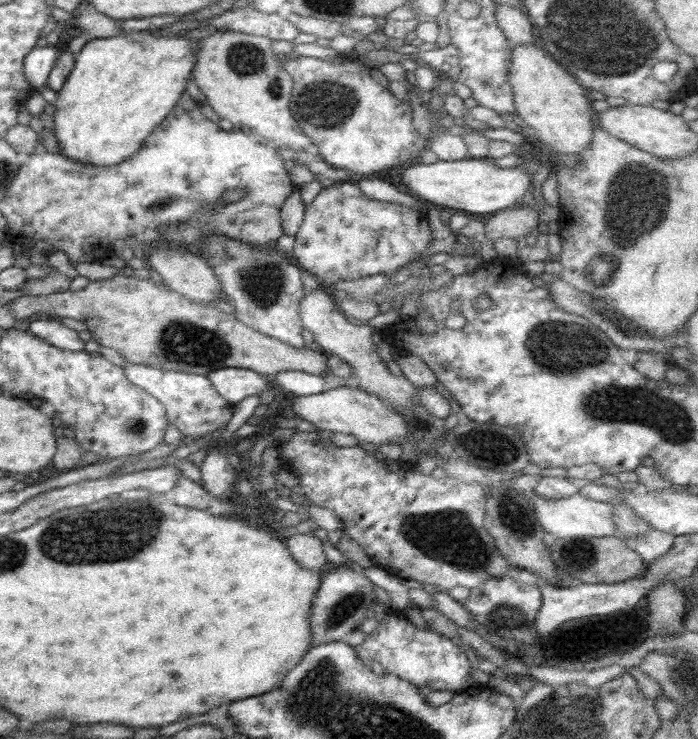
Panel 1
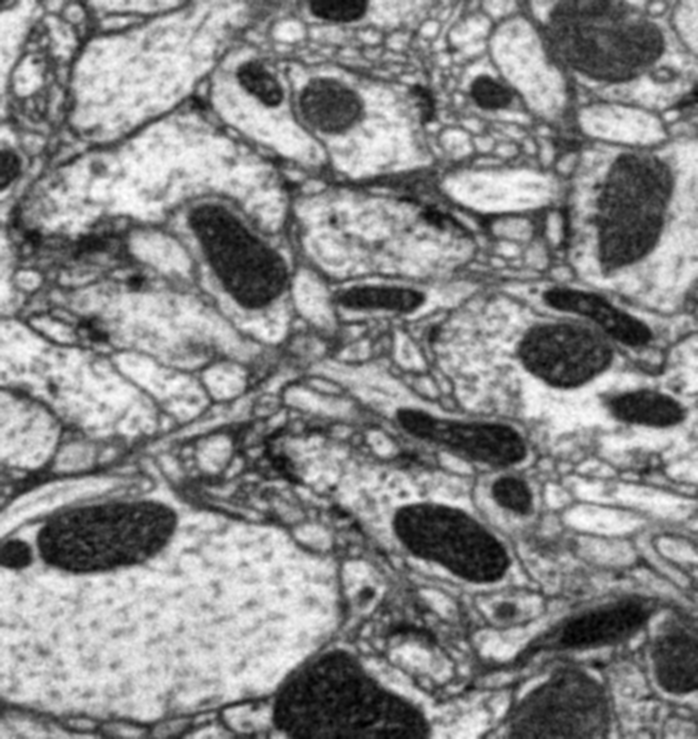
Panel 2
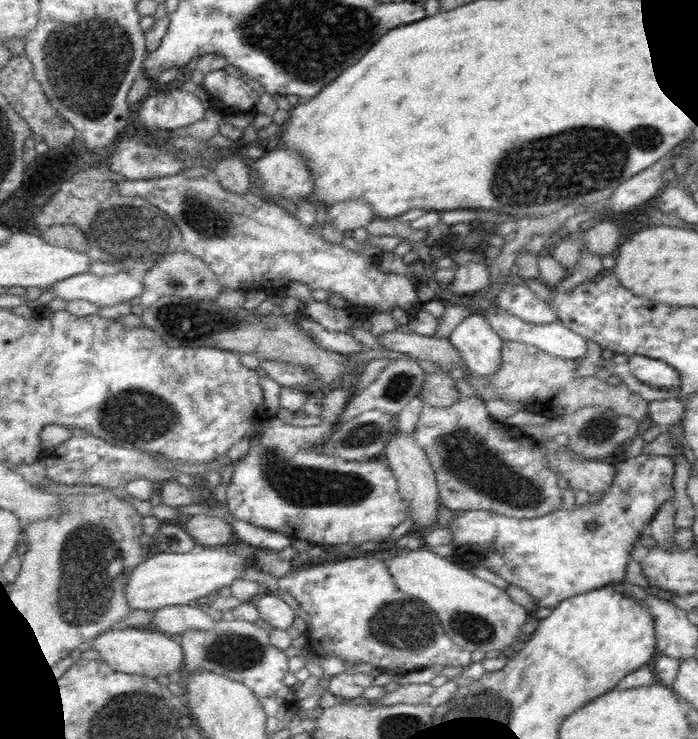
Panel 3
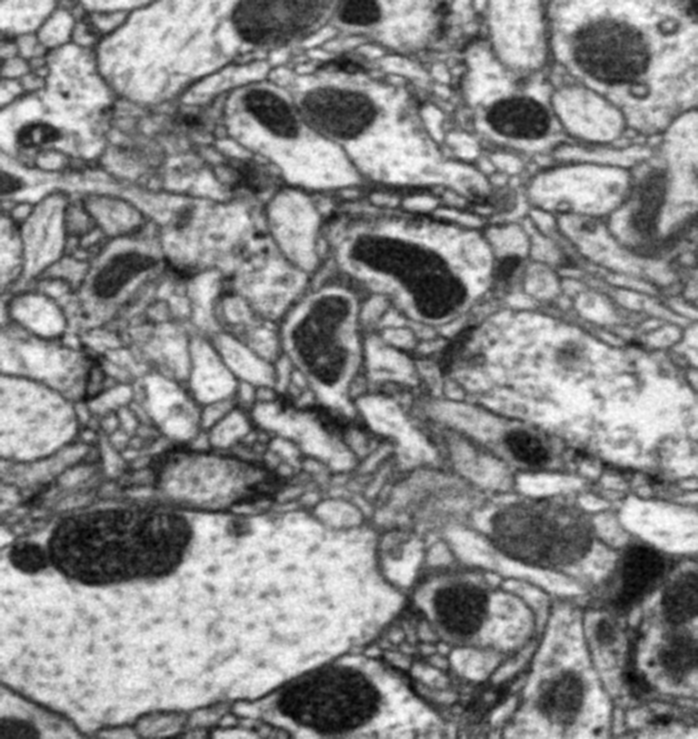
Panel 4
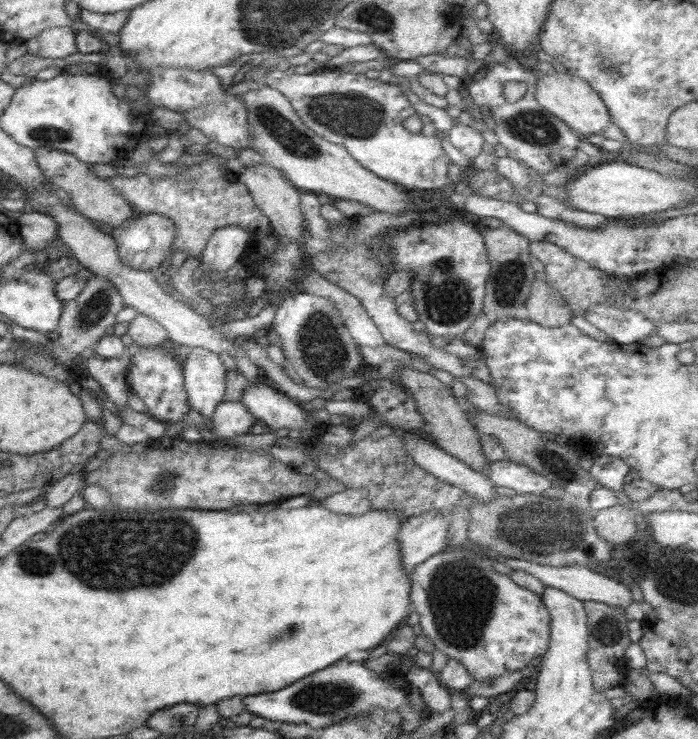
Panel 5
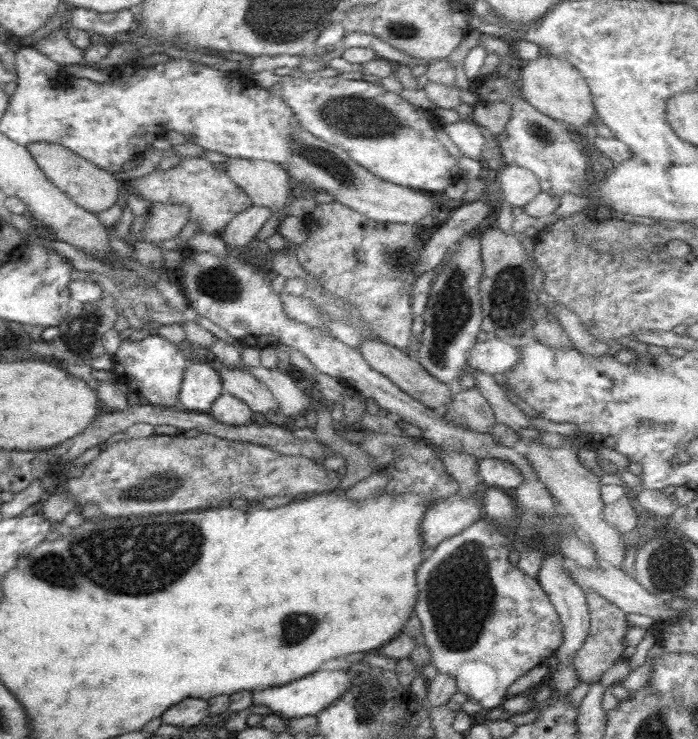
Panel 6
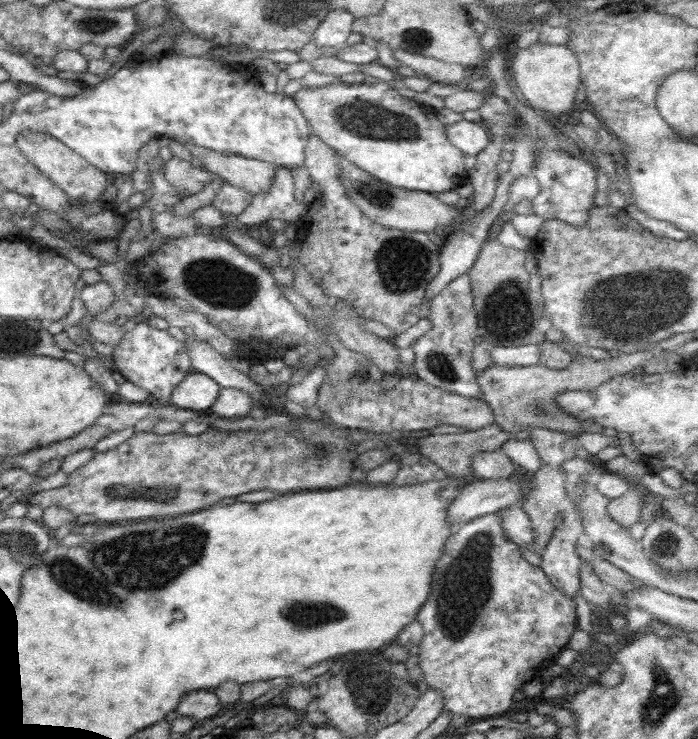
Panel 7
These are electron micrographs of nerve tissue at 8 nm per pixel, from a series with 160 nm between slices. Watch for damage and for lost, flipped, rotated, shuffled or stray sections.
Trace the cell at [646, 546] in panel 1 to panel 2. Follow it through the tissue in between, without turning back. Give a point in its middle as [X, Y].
[678, 550]

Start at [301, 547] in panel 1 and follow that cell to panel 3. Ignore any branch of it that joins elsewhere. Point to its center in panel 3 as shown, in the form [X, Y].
[346, 216]

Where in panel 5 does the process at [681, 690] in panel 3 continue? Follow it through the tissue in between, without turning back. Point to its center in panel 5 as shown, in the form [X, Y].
[57, 43]

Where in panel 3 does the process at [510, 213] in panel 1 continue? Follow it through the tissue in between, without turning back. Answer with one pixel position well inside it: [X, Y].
[211, 531]

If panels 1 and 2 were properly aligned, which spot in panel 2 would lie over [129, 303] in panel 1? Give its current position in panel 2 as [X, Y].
[129, 303]

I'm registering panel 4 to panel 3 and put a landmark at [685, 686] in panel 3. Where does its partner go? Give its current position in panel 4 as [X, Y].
[64, 7]

